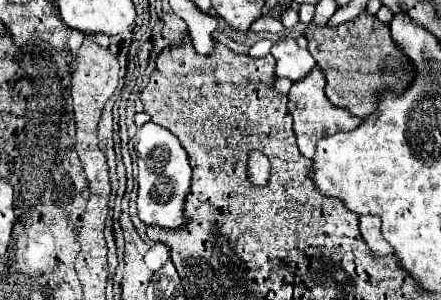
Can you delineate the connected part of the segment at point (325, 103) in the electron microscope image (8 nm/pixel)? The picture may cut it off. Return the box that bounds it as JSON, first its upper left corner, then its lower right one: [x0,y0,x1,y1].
[288,66,362,158]

